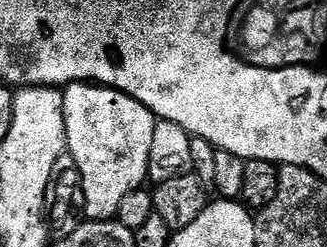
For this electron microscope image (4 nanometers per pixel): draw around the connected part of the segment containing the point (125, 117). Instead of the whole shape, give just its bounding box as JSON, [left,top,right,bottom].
[62,83,154,221]

